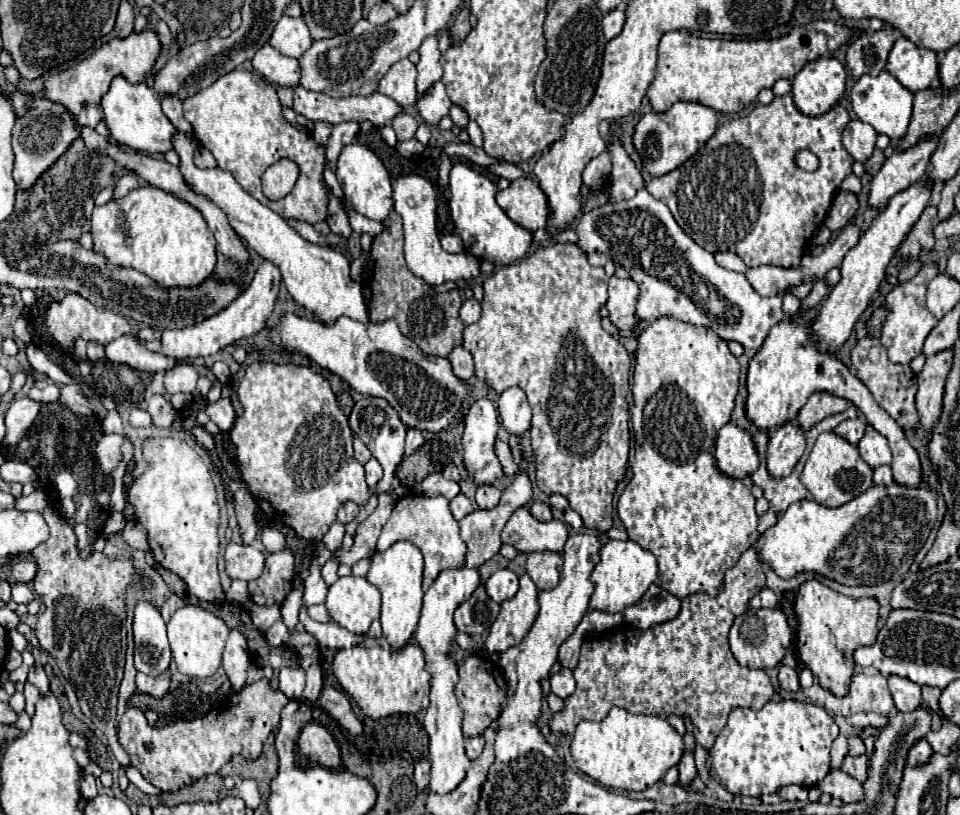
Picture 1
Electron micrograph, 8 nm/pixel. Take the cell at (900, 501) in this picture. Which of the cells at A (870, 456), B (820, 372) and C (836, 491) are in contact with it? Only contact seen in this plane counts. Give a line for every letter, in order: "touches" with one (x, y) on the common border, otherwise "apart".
A: apart
B: touches (907, 486)
C: touches (841, 504)

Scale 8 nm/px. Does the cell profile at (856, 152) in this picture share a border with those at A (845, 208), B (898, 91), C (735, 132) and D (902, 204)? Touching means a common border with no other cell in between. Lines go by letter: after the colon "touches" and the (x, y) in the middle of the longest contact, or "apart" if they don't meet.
A: apart
B: touches (868, 124)
C: touches (842, 143)
D: apart

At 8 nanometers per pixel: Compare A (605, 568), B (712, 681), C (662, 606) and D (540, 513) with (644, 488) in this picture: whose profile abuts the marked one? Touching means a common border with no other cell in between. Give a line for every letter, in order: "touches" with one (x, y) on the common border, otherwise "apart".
A: touches (650, 552)
B: touches (722, 580)
C: touches (668, 591)
D: apart

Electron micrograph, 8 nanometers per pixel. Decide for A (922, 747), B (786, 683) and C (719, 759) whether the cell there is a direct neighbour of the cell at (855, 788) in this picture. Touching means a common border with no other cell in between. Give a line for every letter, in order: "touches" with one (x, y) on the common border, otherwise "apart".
A: apart
B: apart
C: touches (824, 777)

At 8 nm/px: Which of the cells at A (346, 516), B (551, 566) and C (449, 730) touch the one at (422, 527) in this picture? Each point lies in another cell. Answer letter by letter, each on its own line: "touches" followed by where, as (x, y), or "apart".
A: apart
B: apart
C: touches (441, 572)

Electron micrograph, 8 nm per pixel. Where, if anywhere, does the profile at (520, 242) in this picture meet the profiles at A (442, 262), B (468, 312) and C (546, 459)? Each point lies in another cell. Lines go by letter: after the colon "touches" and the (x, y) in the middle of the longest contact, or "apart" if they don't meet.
A: touches (472, 255)
B: apart
C: touches (512, 262)

